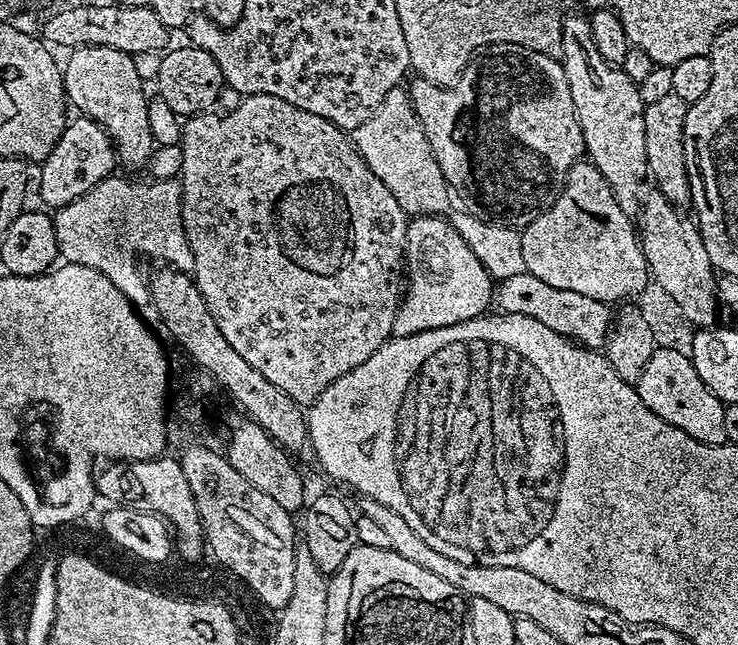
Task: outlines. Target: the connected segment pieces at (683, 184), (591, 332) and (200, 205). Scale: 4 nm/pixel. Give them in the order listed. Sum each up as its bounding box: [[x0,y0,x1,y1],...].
[[644,94,692,210],[494,271,614,350],[178,96,410,406]]

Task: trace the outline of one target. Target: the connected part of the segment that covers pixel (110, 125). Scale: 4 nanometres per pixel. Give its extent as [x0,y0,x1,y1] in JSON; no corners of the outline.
[62,46,154,167]

